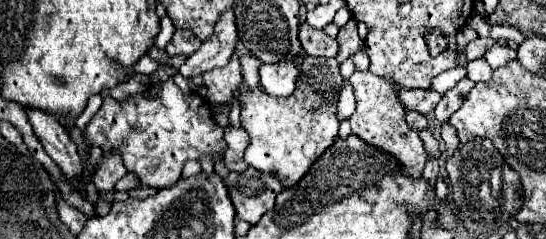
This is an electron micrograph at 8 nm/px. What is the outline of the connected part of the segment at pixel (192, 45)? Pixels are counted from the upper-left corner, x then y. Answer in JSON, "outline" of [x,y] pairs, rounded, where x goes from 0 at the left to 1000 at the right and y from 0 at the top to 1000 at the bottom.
{"outline":[[[324,126],[324,134],[317,142],[317,159],[313,159],[313,176],[306,184],[302,218],[306,218],[313,243],[317,243],[317,234],[328,234],[328,226],[350,234],[353,218],[361,218],[364,192],[368,192],[368,176],[353,151],[353,134],[346,134],[346,126]]]}

